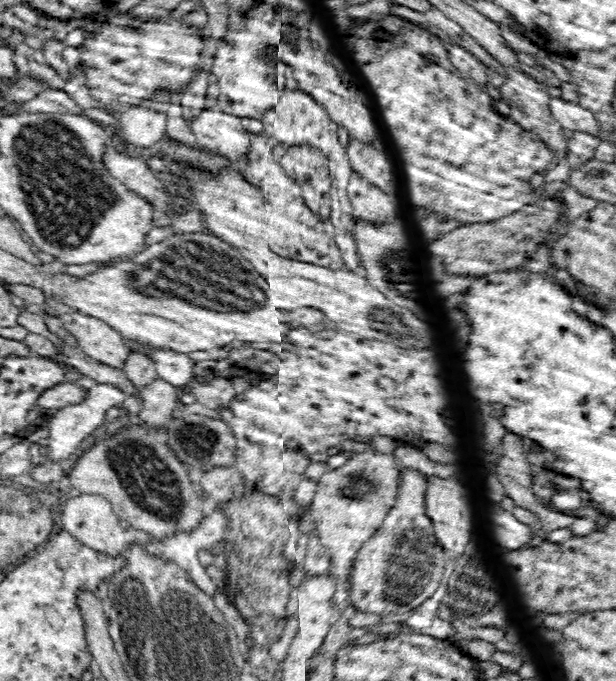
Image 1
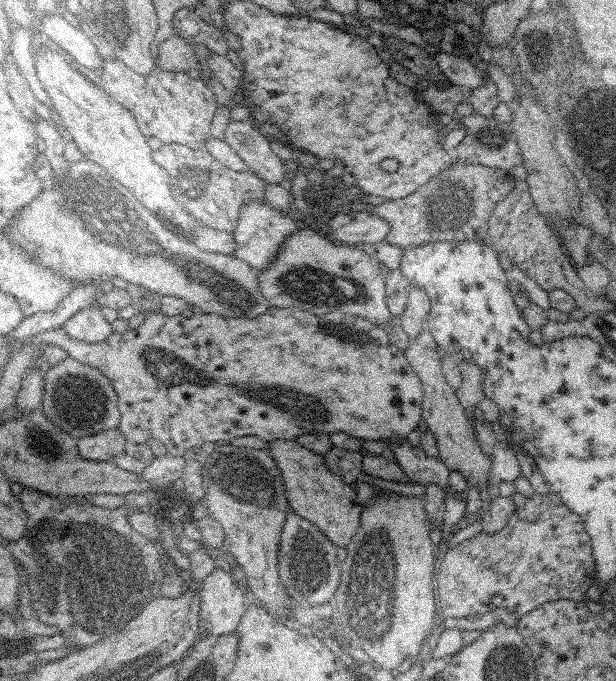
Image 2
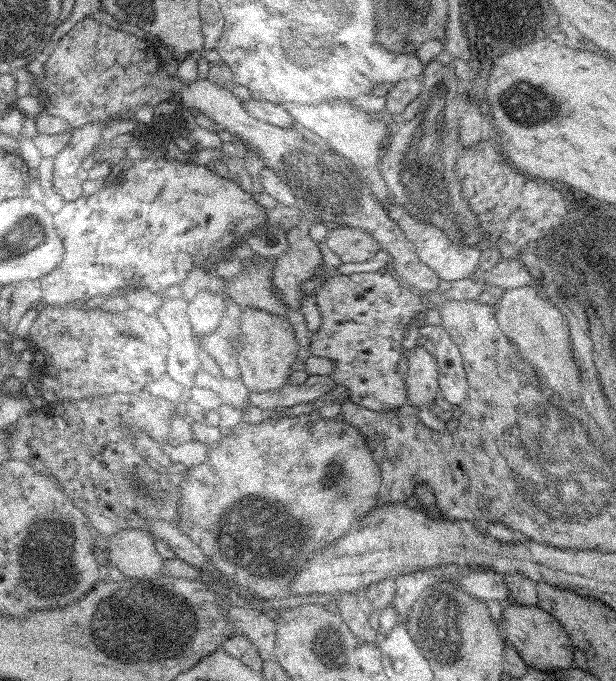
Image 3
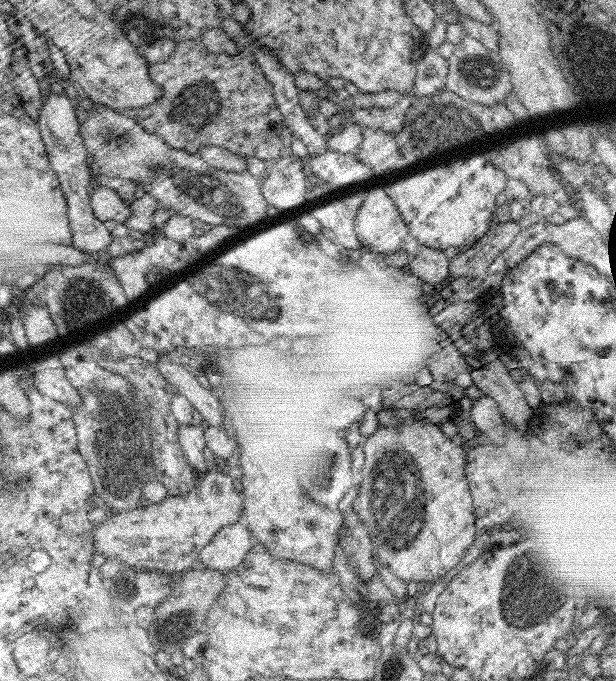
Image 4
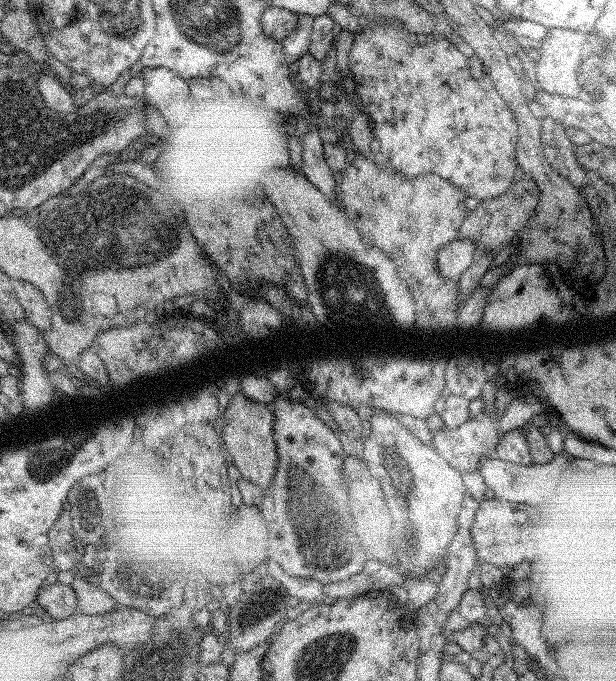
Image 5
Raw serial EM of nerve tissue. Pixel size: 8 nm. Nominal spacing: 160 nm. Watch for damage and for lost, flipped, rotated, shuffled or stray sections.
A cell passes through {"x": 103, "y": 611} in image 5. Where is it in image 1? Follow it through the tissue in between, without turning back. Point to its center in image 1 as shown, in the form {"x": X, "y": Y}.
{"x": 107, "y": 659}

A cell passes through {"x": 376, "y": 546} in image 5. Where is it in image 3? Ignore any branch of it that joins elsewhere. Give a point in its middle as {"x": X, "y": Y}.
{"x": 268, "y": 357}

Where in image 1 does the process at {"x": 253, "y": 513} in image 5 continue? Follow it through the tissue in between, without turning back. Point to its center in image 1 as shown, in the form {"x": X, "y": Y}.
{"x": 306, "y": 624}

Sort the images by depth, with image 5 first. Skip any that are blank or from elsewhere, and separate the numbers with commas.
5, 1, 2, 4, 3

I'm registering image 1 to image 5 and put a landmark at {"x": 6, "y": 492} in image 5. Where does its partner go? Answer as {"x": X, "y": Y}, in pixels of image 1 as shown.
{"x": 51, "y": 591}

